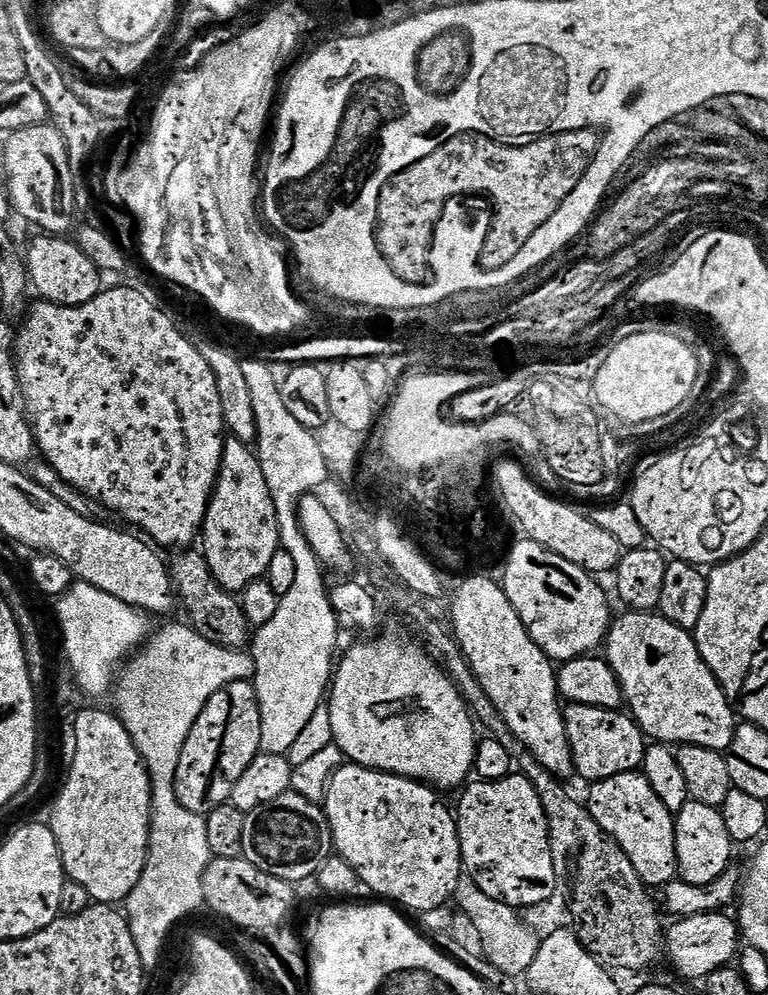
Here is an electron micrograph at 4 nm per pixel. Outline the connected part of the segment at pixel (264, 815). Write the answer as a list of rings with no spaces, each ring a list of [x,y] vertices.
[[[288,791],[268,805],[245,815],[242,831],[243,857],[258,870],[284,879],[292,885],[317,875],[320,867],[334,854],[332,831],[323,807],[308,801],[294,791]]]

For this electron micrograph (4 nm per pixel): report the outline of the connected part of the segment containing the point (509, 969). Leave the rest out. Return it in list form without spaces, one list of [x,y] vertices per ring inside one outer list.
[[[465,872],[459,878],[454,902],[459,906],[459,913],[468,916],[480,933],[486,962],[489,961],[500,973],[510,978],[525,977],[531,971],[542,938],[519,917],[521,915],[517,909],[490,898],[479,889],[474,878],[470,878]]]

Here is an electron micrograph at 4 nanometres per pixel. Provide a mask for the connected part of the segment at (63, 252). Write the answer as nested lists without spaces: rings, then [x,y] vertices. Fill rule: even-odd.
[[[51,234],[37,235],[37,240],[26,248],[28,283],[41,301],[73,308],[90,302],[102,291],[102,273],[91,258],[81,250],[79,243]]]

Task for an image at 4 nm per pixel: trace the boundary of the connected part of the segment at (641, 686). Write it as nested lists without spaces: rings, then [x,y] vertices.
[[[628,610],[624,613],[625,616],[617,615],[613,619],[612,627],[608,630],[606,659],[624,691],[627,711],[640,725],[641,732],[661,745],[693,744],[727,753],[738,727],[738,716],[716,681],[716,676],[706,666],[696,645],[695,635],[689,629],[674,626],[674,622],[655,611]]]

